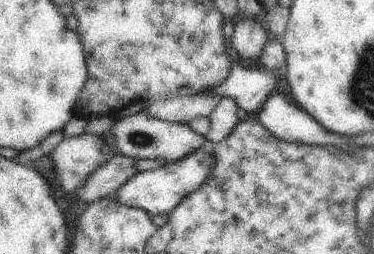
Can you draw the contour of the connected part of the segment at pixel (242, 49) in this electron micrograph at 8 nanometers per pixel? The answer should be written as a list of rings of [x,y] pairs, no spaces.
[[[254,16],[238,21],[233,27],[231,36],[233,48],[242,57],[256,61],[264,46],[270,41],[266,30]]]

